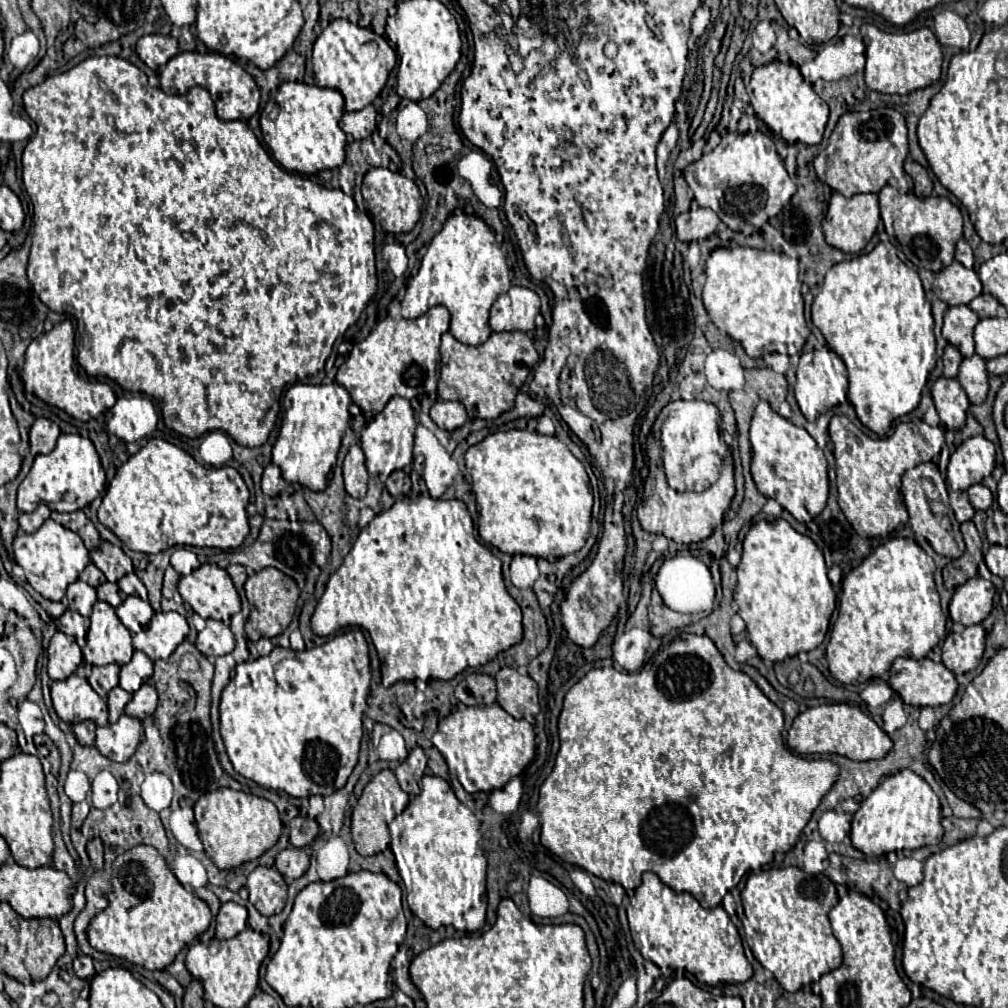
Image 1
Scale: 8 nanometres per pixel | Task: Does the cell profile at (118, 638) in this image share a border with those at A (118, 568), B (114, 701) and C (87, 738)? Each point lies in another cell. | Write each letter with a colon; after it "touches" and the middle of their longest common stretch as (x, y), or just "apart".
A: apart
B: apart
C: apart

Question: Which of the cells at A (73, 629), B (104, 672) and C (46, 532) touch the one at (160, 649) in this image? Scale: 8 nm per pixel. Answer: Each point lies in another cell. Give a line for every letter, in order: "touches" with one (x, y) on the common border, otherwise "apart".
A: apart
B: apart
C: apart

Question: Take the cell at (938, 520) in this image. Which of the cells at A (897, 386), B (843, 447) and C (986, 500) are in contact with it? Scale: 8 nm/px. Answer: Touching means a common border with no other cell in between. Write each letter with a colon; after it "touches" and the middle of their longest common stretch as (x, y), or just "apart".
A: apart
B: touches (901, 490)
C: apart

